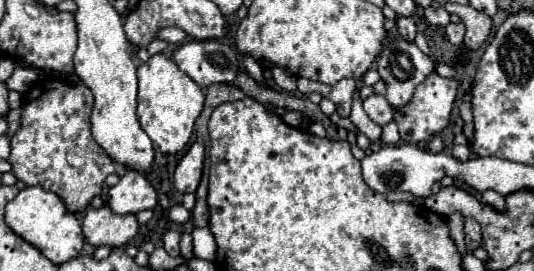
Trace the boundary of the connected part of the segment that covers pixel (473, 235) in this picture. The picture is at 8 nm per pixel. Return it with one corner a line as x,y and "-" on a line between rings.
473,217
465,219
465,245
467,245
469,253
473,253
475,249
479,249
483,245
481,243
481,227

